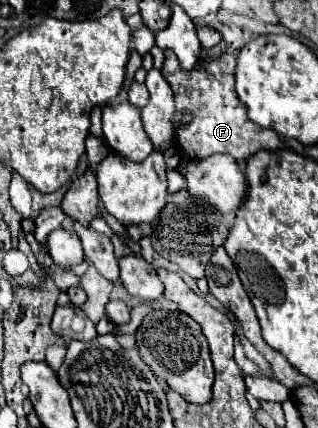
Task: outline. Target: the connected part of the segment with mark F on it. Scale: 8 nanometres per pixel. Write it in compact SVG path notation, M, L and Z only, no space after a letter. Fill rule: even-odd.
M166 51L166 63L162 75L170 81L176 101L176 147L186 159L204 159L216 153L228 153L236 161L246 163L258 151L282 149L282 139L270 129L254 125L246 117L246 105L236 95L234 89L234 67L236 59L224 53L216 61L200 61L194 71L182 71L178 59L172 51ZM192 111L194 119L188 127L180 125L180 115Z

